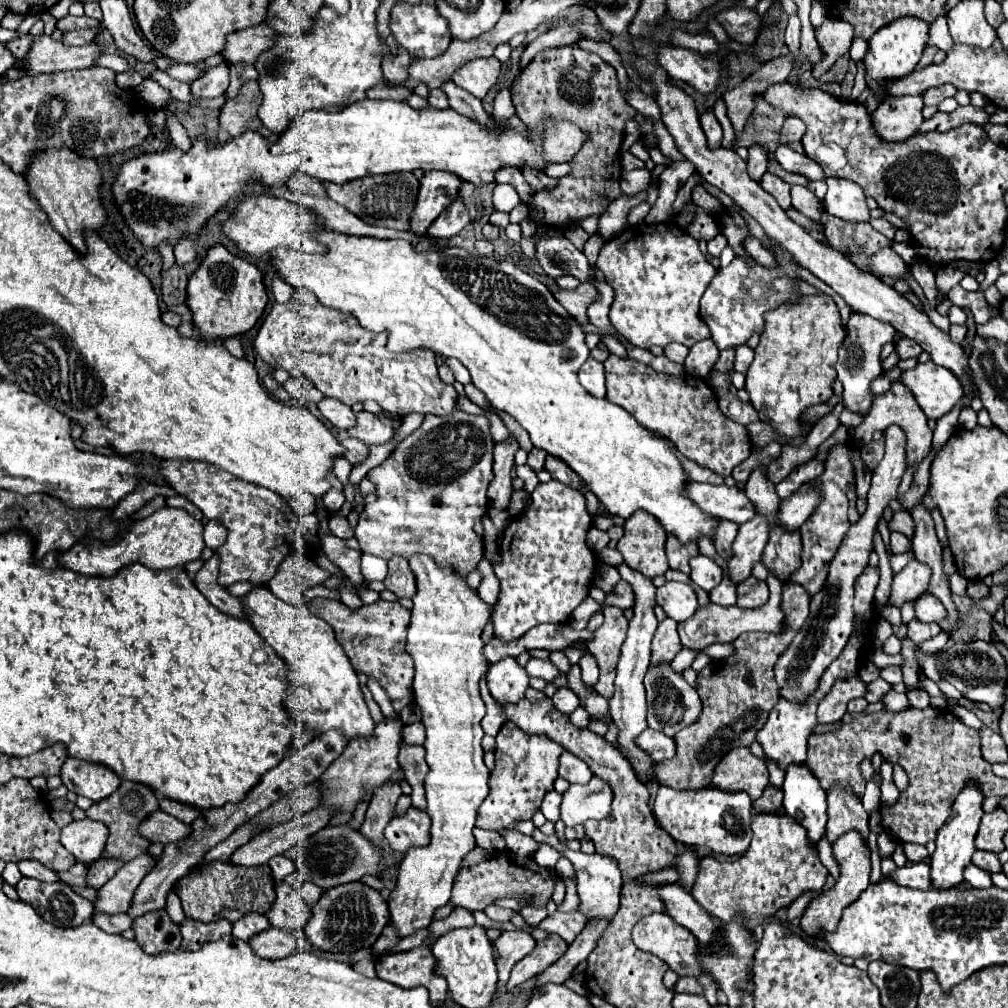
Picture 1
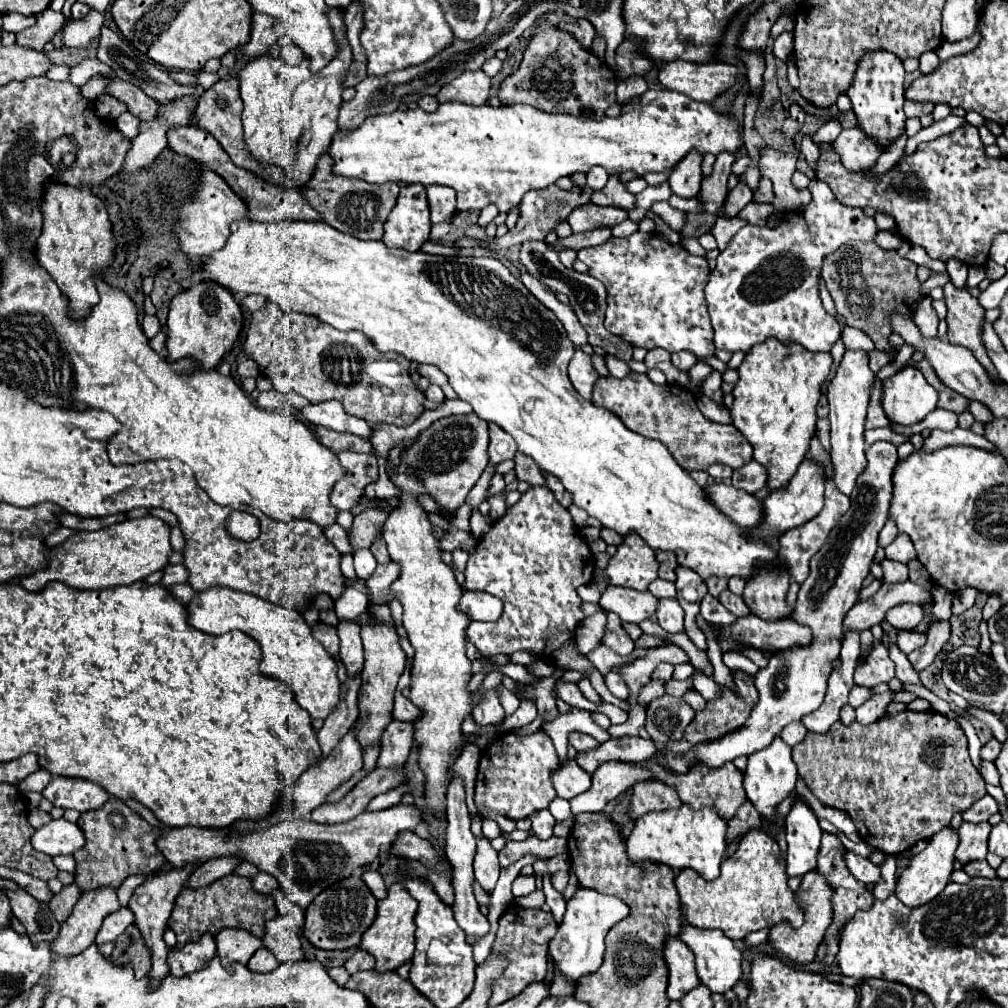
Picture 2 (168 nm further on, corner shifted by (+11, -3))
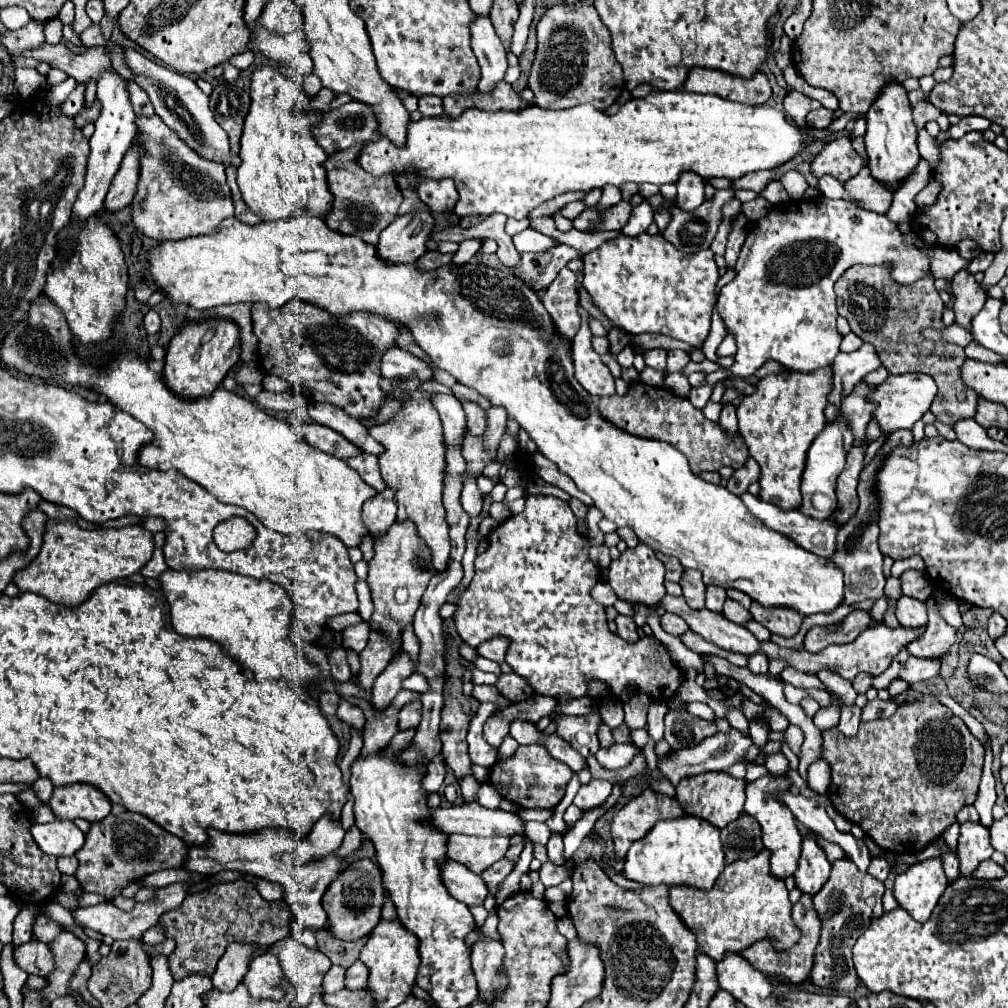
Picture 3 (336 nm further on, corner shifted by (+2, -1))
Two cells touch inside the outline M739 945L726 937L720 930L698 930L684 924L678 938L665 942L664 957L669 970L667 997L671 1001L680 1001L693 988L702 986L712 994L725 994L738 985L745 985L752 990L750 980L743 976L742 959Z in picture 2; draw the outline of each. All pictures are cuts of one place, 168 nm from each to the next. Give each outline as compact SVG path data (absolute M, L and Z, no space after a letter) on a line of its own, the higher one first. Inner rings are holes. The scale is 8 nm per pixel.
M684 924L679 940L685 943L694 954L696 973L702 986L711 990L712 994L725 994L738 985L745 985L752 990L750 980L743 976L742 959L739 945L726 937L720 930L698 930L696 927Z
M679 938L665 942L664 957L669 970L667 997L680 1001L685 994L700 985L694 954Z

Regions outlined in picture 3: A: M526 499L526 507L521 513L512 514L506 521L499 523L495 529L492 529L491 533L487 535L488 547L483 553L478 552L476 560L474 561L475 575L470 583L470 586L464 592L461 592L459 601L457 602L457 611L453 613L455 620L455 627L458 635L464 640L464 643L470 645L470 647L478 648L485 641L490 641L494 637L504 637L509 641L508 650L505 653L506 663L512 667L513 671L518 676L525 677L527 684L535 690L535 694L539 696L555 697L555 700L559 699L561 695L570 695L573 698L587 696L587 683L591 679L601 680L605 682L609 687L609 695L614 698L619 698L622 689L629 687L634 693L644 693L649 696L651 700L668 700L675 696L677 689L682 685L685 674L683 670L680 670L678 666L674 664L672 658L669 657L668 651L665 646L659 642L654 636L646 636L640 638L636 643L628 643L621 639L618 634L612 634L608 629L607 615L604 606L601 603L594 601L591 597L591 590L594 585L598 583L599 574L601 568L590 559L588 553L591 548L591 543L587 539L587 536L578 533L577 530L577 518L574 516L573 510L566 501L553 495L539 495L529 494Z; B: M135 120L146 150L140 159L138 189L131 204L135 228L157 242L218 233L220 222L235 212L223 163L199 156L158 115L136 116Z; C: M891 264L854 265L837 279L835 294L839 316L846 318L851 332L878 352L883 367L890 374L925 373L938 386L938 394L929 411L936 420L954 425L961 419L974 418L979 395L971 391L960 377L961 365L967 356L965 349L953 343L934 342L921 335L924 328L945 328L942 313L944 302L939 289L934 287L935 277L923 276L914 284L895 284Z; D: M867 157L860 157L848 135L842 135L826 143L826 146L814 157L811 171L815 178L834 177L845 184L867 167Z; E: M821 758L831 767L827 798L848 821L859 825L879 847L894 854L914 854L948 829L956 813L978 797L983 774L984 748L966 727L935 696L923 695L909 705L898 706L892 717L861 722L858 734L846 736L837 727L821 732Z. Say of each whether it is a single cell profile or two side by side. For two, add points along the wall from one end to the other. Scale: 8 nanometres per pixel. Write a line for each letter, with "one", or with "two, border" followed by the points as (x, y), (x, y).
A: one
B: one
C: one
D: one
E: one

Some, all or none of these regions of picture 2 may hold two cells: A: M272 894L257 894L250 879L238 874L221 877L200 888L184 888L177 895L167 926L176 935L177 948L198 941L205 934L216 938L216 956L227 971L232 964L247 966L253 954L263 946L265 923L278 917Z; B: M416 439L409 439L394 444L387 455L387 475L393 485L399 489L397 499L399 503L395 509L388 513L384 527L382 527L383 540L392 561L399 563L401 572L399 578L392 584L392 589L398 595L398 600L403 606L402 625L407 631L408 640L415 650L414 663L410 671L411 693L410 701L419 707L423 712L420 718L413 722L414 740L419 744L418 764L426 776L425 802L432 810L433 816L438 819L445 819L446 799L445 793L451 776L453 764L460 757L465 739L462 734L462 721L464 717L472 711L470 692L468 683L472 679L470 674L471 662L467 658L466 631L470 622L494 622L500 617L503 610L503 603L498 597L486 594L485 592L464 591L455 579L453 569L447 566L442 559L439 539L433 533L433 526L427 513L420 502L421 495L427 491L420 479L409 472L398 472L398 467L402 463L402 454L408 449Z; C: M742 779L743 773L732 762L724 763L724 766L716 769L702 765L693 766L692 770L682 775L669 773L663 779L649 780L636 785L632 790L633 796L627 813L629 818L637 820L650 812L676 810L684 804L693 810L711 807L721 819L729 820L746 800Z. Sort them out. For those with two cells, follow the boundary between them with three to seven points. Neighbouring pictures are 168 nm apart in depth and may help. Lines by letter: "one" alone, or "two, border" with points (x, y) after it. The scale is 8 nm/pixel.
A: two, border (216, 937), (222, 929), (230, 928), (247, 930), (254, 937), (261, 939)
B: two, border (464, 591), (458, 600), (457, 608), (466, 613), (472, 621)
C: two, border (659, 780), (667, 783), (678, 794), (682, 803)

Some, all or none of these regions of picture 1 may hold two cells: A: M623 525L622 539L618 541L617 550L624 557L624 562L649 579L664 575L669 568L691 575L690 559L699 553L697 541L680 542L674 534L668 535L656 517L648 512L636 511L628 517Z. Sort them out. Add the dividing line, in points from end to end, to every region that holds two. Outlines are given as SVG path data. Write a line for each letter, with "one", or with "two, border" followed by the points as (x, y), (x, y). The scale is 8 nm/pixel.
A: two, border (668, 535), (665, 540), (664, 551), (669, 567)

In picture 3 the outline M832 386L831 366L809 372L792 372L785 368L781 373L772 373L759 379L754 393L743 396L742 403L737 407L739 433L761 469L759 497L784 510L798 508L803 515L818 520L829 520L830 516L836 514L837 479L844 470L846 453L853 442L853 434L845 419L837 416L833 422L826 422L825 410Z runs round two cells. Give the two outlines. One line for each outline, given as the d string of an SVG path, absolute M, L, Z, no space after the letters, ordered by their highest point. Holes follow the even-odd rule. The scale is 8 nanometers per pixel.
M831 366L809 372L792 372L785 368L781 373L759 379L754 393L741 398L742 403L737 407L739 433L761 469L759 497L762 500L784 510L799 507L807 451L827 425L825 410L832 386Z
M837 416L833 422L827 423L824 430L816 436L807 451L807 458L801 480L802 502L798 511L807 517L818 520L829 520L836 514L838 500L836 498L836 484L838 475L844 470L846 453L853 442L853 434L847 427L845 419Z

